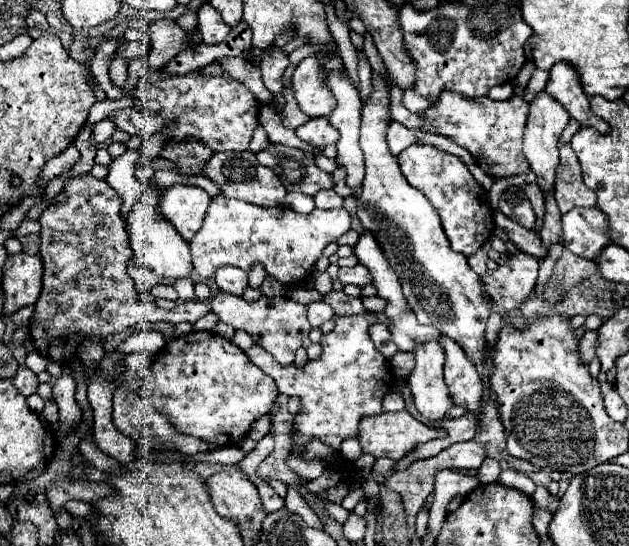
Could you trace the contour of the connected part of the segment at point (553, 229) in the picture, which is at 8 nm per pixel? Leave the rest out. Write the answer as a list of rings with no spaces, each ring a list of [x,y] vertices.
[[[548,193],[544,197],[544,207],[546,207],[546,215],[544,215],[544,223],[540,229],[540,237],[544,241],[544,245],[552,245],[554,241],[558,241],[562,237],[562,213],[556,205],[556,199],[552,193]]]

